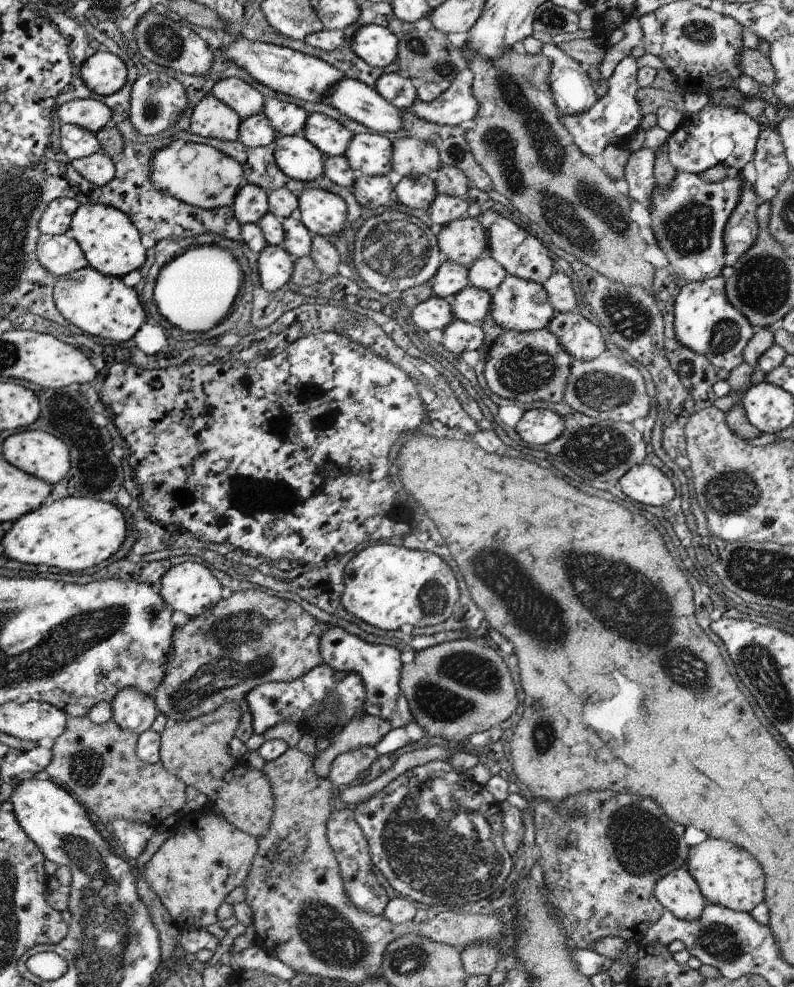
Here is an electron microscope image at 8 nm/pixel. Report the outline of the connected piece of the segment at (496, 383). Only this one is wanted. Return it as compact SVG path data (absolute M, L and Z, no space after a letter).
M547 328L535 331L504 330L492 343L484 360L484 376L488 388L508 400L522 404L530 402L560 402L564 398L568 375L574 358Z

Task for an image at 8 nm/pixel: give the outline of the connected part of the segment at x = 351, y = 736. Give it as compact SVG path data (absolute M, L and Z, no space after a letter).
M367 712L362 716L352 717L342 730L330 740L331 745L321 753L318 753L314 761L314 770L321 775L330 772L332 761L340 754L350 749L361 746L375 746L388 732L391 722L378 715L369 715Z

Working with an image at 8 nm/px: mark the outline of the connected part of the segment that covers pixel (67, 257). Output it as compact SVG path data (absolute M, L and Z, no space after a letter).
M40 235L37 242L37 258L55 278L68 275L87 265L80 245L68 235Z

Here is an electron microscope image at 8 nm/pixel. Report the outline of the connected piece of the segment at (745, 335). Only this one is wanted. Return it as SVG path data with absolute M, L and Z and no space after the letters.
M720 274L701 281L680 283L673 306L672 328L674 328L676 338L680 340L680 344L684 344L686 348L705 356L712 363L712 366L716 368L716 371L724 368L724 370L731 372L731 370L739 367L744 362L743 350L755 333L755 329L749 323L749 320L730 304L727 288L725 287L726 282L727 280Z

